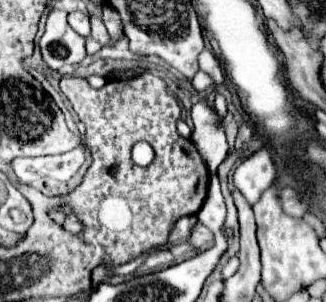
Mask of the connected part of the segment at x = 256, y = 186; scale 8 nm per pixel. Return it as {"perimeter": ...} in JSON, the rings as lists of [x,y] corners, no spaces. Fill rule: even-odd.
{"perimeter":[[[265,147],[255,155],[251,155],[249,159],[241,161],[241,165],[235,169],[233,175],[235,189],[239,189],[239,193],[247,199],[249,205],[257,203],[259,195],[263,195],[263,191],[271,187],[273,179],[275,179],[275,165],[271,159],[271,151]]]}

